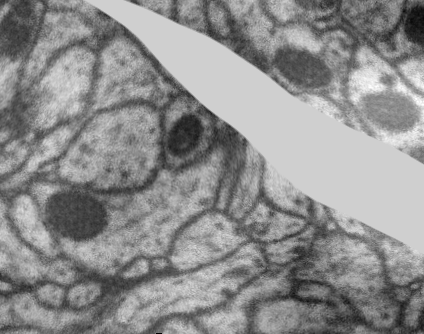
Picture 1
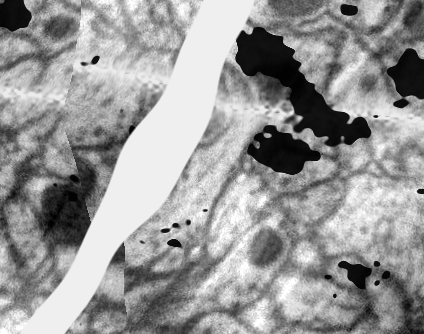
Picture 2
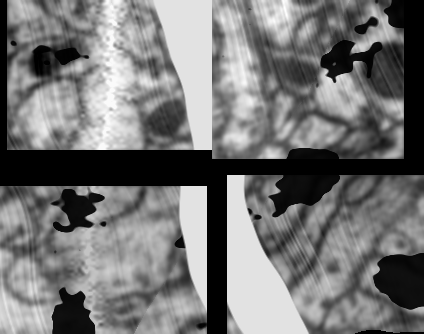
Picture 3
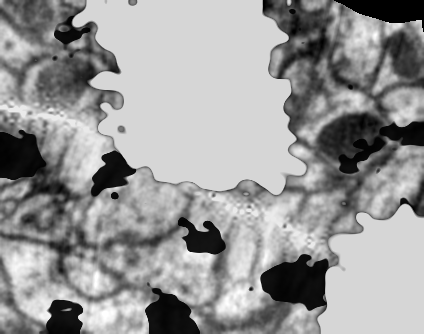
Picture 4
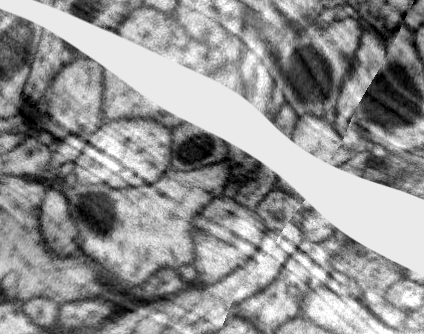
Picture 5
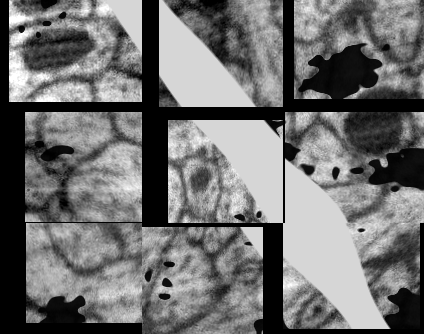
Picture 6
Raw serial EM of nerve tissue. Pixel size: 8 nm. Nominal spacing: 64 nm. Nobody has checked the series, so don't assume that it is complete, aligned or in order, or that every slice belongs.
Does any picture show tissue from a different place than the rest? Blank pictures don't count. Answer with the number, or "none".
none

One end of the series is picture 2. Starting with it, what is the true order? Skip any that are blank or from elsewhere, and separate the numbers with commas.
2, 1, 5, 3, 4, 6

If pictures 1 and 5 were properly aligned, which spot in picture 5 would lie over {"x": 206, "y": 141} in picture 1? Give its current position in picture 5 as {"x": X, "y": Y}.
{"x": 215, "y": 152}

